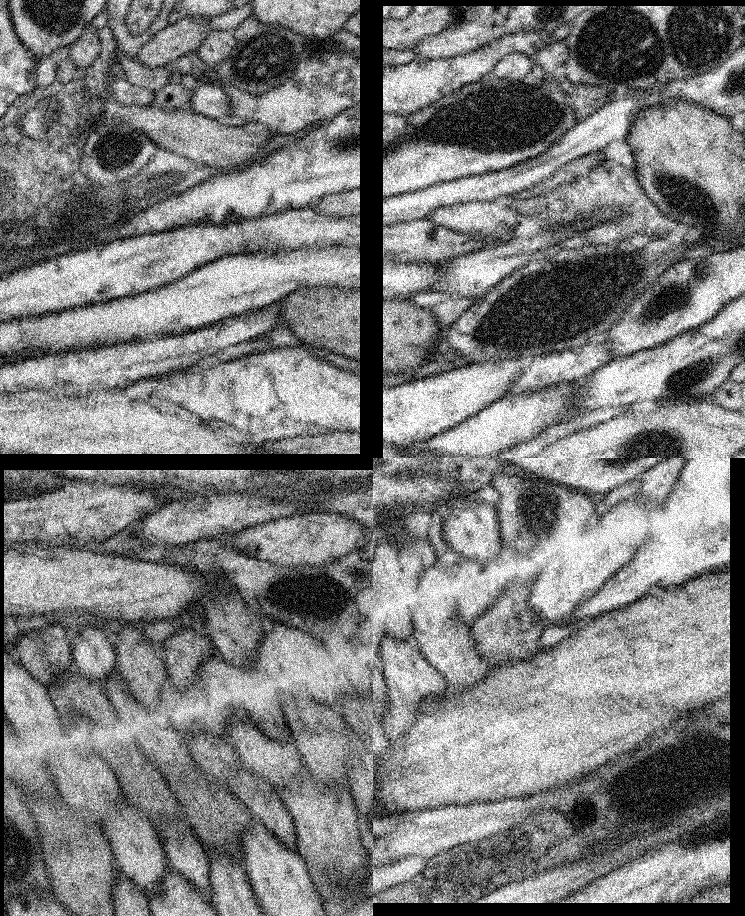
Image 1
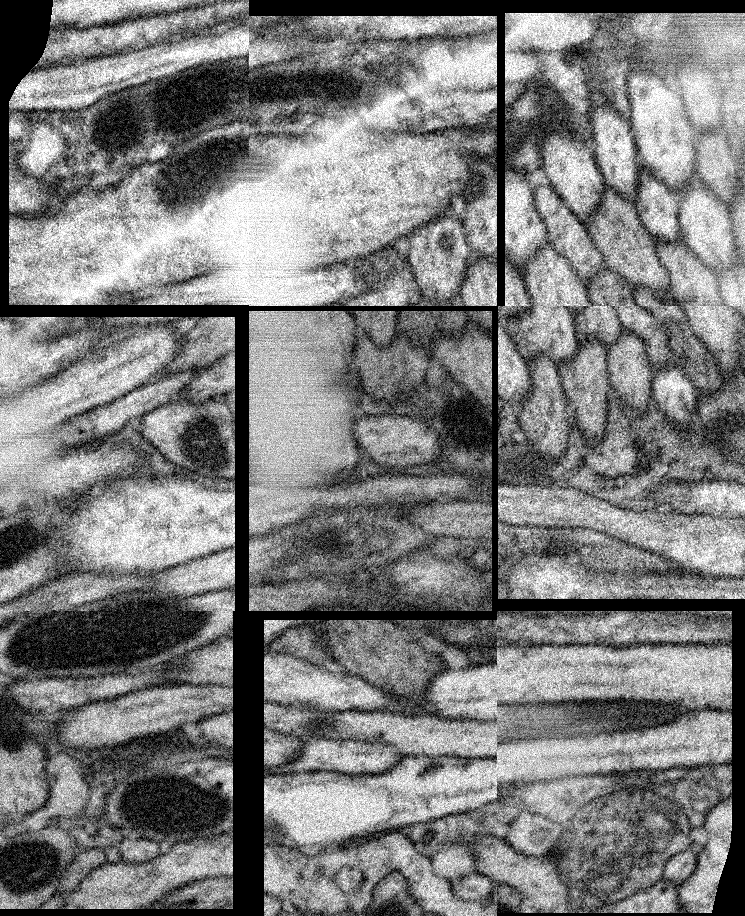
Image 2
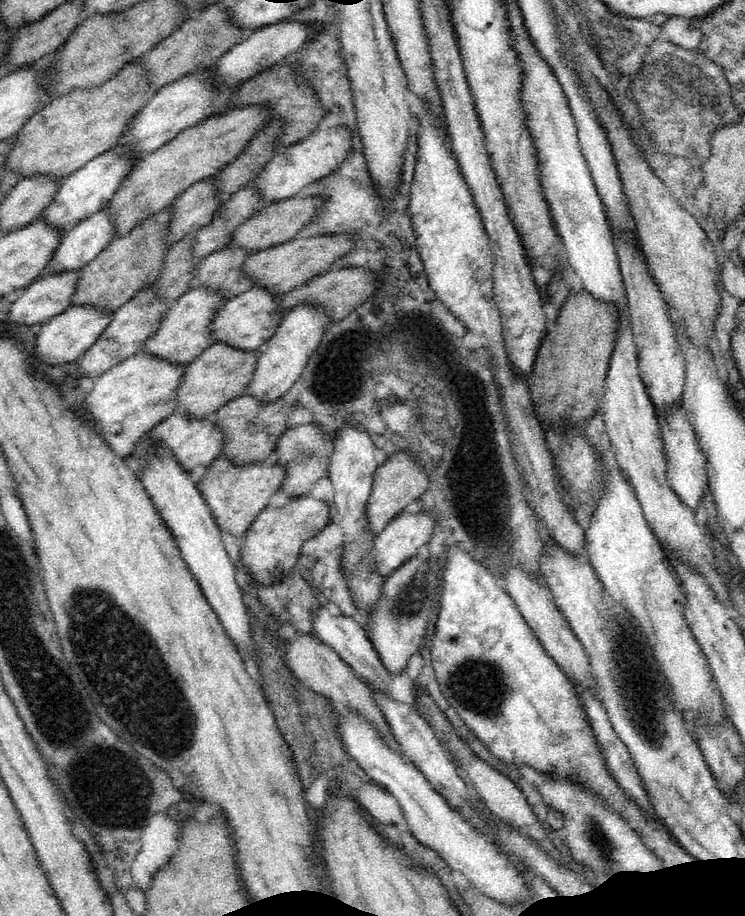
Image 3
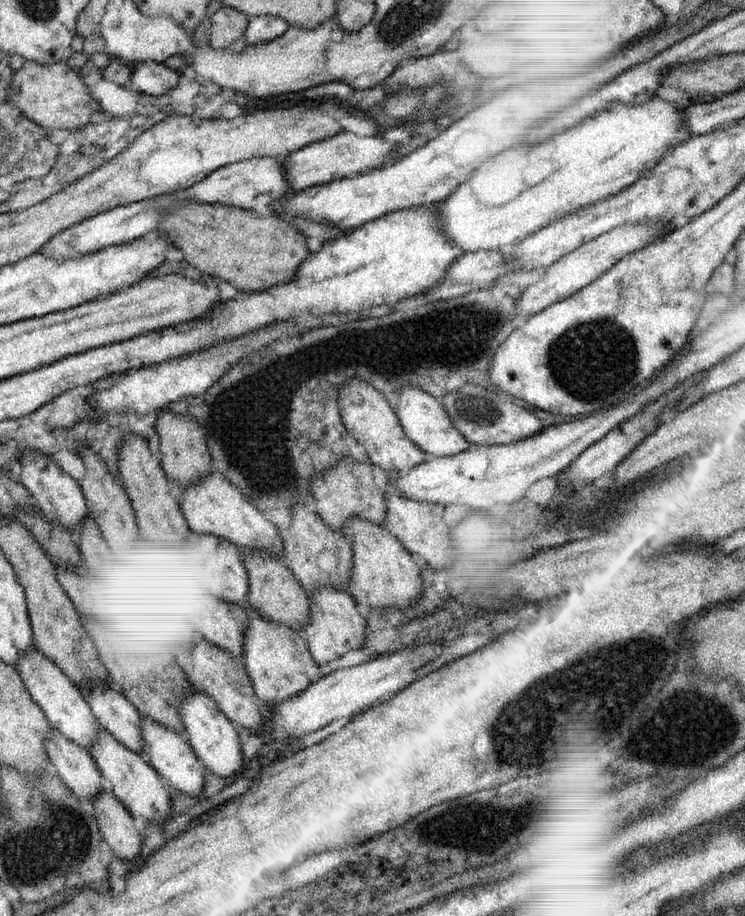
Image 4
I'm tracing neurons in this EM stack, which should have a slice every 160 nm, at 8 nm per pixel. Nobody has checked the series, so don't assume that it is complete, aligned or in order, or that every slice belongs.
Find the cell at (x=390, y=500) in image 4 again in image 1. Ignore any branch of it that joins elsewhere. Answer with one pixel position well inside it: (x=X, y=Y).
(x=445, y=640)

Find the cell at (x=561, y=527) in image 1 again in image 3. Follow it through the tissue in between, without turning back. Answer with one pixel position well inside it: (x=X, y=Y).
(x=395, y=628)

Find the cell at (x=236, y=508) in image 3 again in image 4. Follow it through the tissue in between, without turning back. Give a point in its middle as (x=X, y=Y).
(x=383, y=574)

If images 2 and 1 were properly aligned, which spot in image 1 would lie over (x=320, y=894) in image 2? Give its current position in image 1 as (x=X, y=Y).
(x=340, y=64)

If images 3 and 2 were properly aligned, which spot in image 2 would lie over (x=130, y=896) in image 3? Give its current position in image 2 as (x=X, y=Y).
(x=20, y=108)

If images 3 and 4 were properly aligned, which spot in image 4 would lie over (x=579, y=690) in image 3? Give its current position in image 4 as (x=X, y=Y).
(x=601, y=264)

